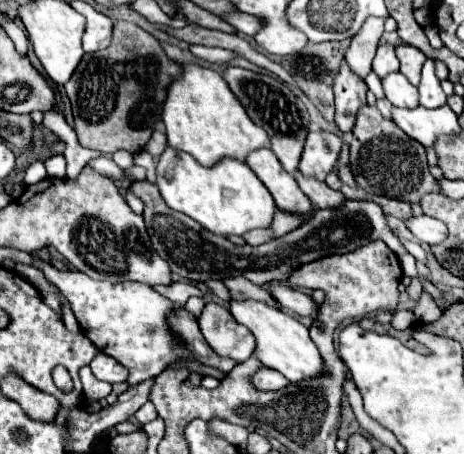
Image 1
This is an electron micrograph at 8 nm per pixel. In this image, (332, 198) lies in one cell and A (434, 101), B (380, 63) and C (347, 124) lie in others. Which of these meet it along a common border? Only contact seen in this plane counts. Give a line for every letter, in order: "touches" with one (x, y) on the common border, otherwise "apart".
A: apart
B: apart
C: apart

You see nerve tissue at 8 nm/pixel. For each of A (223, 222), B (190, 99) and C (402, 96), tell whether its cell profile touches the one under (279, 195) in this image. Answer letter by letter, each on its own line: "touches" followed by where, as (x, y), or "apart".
A: touches (263, 184)
B: touches (255, 149)
C: apart

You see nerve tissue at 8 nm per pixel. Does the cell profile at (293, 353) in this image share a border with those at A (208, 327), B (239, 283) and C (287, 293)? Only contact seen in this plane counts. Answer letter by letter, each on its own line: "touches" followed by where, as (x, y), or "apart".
A: touches (245, 327)
B: touches (256, 300)
C: touches (288, 312)

